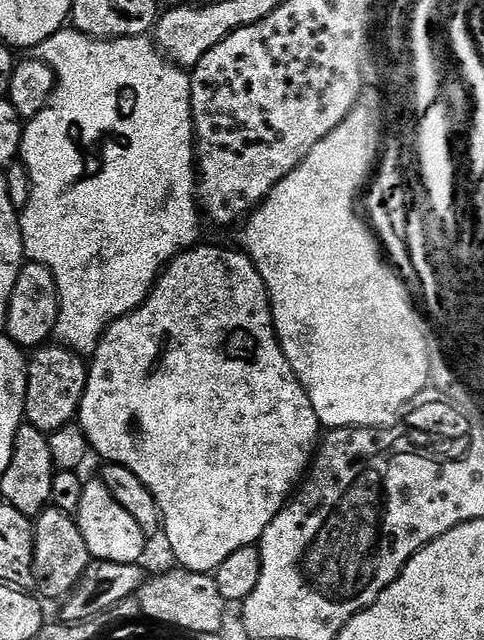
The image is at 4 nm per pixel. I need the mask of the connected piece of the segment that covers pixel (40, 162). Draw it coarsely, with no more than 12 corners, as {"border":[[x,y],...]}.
{"border":[[63,27],[22,248],[93,354],[199,244],[190,73]]}

